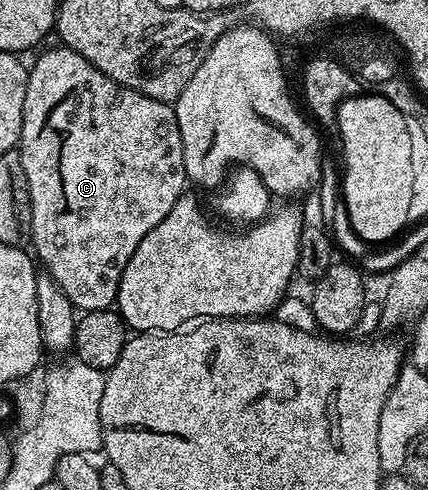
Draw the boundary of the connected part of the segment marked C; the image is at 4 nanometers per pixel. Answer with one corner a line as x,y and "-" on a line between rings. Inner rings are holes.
55,46
49,52
44,52
28,68
28,81
26,82
26,102
24,103
24,117
22,118
22,130
18,151
22,158
22,170
26,170
26,182
30,186
30,202
32,203
32,238
30,241
31,251
38,261
39,267
52,281
70,298
72,307
81,313
112,308
116,302
118,286
122,278
122,270
126,270
126,262
138,250
138,242
170,214
174,202
185,195
184,183
189,183
190,177
186,174
184,165
184,143
182,134
178,130
176,121
176,109
171,103
155,100
146,94
136,92
132,88
122,86
114,82
102,70
98,70
82,54
63,46

